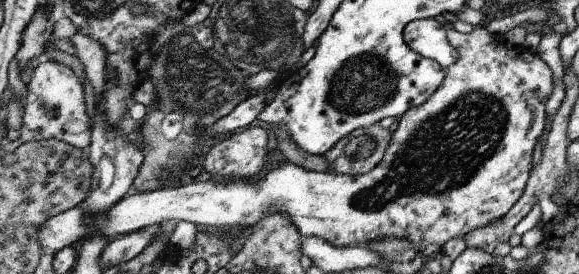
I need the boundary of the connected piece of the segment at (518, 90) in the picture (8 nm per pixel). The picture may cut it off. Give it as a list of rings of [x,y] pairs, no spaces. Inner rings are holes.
[[[446,25],[445,37],[457,52],[456,60],[443,69],[442,82],[422,104],[401,114],[381,161],[371,171],[355,176],[332,171],[307,171],[284,162],[258,182],[208,179],[189,183],[186,180],[151,191],[136,191],[97,213],[74,207],[50,217],[37,233],[39,245],[59,251],[89,235],[110,240],[167,220],[188,221],[195,226],[213,225],[219,230],[239,230],[249,228],[268,213],[282,211],[302,238],[318,237],[333,247],[366,245],[388,238],[404,239],[421,252],[428,244],[442,247],[450,238],[463,238],[467,232],[493,223],[520,198],[527,183],[532,150],[544,126],[544,103],[552,90],[552,72],[537,53],[530,54],[522,46],[506,48],[502,40],[494,42],[494,36],[488,34],[483,26],[459,33]]]

